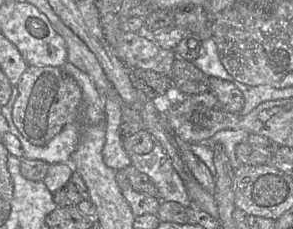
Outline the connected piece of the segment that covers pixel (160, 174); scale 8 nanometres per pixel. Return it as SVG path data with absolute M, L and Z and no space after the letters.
M155 144L147 154L129 153L136 169L148 175L159 191L162 201L175 201L186 209L192 206L185 183L177 173L161 144Z

